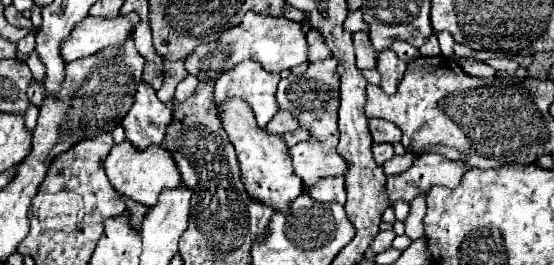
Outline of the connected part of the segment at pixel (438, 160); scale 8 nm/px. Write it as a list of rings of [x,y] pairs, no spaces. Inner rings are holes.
[[[422,154],[414,160],[410,170],[400,176],[390,176],[386,180],[386,190],[390,194],[390,202],[410,202],[414,196],[428,192],[436,184],[454,188],[468,170],[470,166],[464,160],[448,160],[440,154]]]

